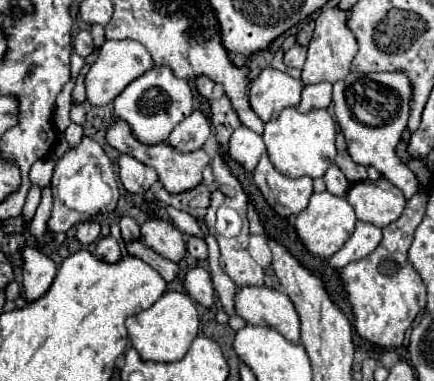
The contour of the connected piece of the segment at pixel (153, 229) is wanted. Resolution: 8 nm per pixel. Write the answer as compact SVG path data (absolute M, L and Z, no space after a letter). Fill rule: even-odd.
M148 219L140 227L140 231L142 231L140 241L144 245L148 245L150 249L154 249L164 259L170 259L170 261L178 263L184 257L186 243L182 239L182 233L170 221Z

